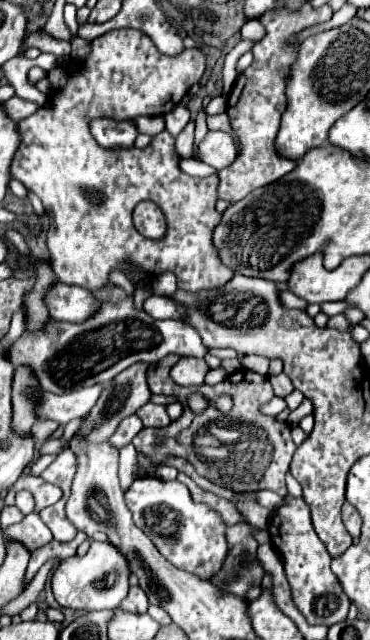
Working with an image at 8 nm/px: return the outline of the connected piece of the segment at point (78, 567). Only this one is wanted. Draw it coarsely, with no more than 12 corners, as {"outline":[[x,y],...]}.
{"outline":[[111,541],[61,561],[53,593],[61,607],[115,609],[131,567]]}

